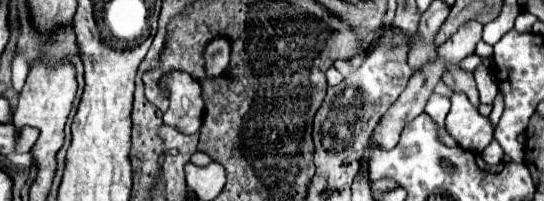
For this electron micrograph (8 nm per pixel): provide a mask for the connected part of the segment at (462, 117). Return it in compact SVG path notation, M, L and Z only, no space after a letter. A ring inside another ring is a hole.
M452 93L452 109L446 117L446 129L460 141L462 149L482 151L494 137L488 117L482 117L464 93Z

